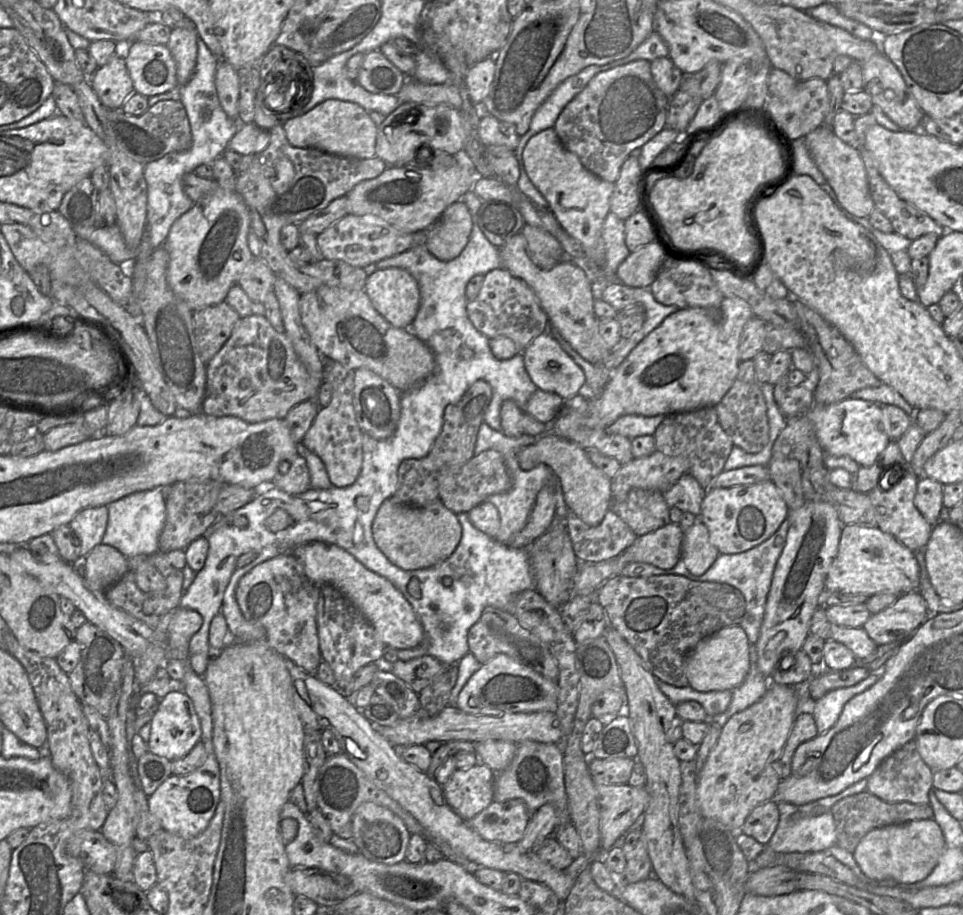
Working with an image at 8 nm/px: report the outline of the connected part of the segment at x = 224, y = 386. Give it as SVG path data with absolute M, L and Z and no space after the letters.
M263 315L241 318L220 351L206 365L206 392L201 412L235 416L248 423L284 419L301 402L316 399L321 380L312 378L284 332L276 331Z

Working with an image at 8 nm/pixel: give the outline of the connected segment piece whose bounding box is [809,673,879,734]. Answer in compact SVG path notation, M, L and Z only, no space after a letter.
M871 673L859 683L829 691L820 699L814 701L809 712L812 713L817 731L825 734L838 721L845 704L855 695L863 692L879 679L879 673Z

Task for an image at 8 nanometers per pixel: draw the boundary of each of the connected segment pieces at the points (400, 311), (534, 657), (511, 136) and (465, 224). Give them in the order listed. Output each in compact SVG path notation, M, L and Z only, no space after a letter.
M391 267L368 276L365 292L375 310L392 326L409 328L419 306L419 286L404 269Z
M488 606L468 632L468 646L475 658L485 664L497 654L504 653L545 678L557 681L558 667L548 647L535 635L523 628L517 618L496 607Z
M483 114L480 119L479 136L485 146L506 146L512 150L516 149L520 140L514 124L489 114Z
M462 200L448 206L427 229L425 247L437 259L451 261L463 251L472 230L471 214Z

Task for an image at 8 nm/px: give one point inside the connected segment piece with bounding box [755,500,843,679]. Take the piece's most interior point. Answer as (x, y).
(798, 583)

